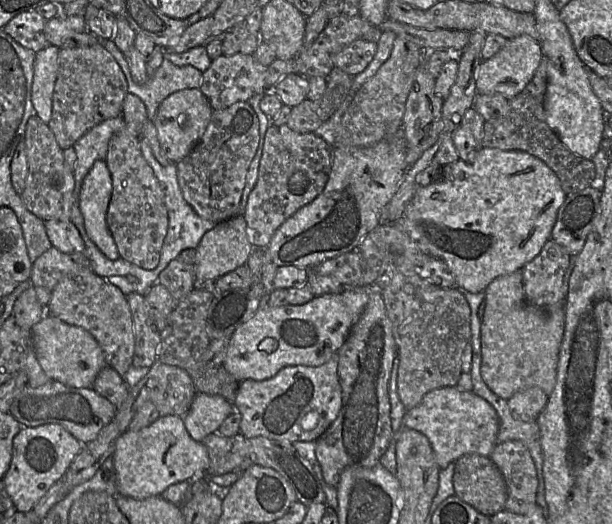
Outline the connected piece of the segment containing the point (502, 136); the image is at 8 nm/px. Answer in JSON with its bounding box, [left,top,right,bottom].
[482,56,595,195]

